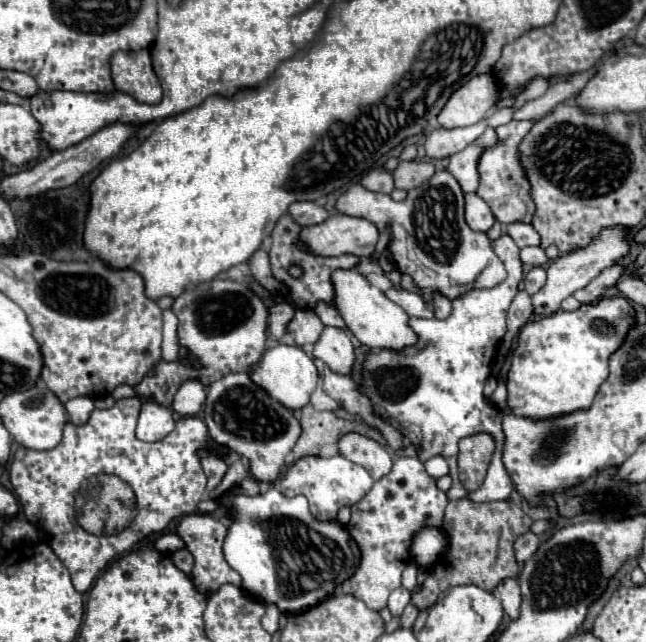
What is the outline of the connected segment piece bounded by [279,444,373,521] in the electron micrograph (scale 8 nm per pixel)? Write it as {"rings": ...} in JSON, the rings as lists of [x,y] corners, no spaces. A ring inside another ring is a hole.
{"rings":[[[326,444],[318,455],[303,457],[295,461],[295,465],[283,475],[279,481],[279,491],[287,497],[305,495],[309,501],[309,509],[319,521],[335,521],[335,515],[341,507],[351,507],[359,503],[365,493],[371,489],[373,477],[353,461],[345,459],[337,450],[337,445]]]}

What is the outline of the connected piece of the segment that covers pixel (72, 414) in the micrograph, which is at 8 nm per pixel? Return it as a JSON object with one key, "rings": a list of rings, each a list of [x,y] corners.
{"rings":[[[73,397],[65,403],[65,409],[69,413],[69,421],[75,425],[83,425],[89,419],[89,413],[95,409],[91,397]]]}

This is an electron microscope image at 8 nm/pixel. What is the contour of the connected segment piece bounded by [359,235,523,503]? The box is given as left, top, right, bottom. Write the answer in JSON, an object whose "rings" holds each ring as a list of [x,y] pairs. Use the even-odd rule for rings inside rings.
{"rings":[[[503,235],[493,241],[493,249],[499,259],[507,259],[507,279],[493,289],[471,289],[465,295],[459,295],[453,299],[453,309],[447,319],[409,317],[409,327],[417,333],[417,343],[401,351],[379,349],[365,353],[359,383],[359,391],[369,397],[373,409],[381,417],[397,421],[401,427],[417,425],[421,429],[417,455],[423,463],[433,455],[447,459],[449,475],[453,479],[447,499],[471,497],[471,501],[477,503],[507,499],[513,491],[501,461],[503,413],[485,399],[483,385],[491,373],[495,351],[507,331],[507,309],[523,277],[523,265],[519,261],[519,247],[511,237]],[[477,433],[489,433],[495,439],[495,451],[483,487],[467,493],[457,477],[457,443],[459,439]]]}

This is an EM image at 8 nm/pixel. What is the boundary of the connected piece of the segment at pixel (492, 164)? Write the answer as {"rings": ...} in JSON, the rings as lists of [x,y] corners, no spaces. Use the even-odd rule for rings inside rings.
{"rings":[[[511,121],[507,125],[497,127],[499,133],[499,145],[495,149],[487,149],[483,157],[479,159],[479,173],[481,173],[481,185],[477,189],[477,195],[487,201],[491,207],[495,219],[503,225],[509,223],[531,223],[531,217],[535,213],[535,203],[529,197],[529,185],[523,173],[523,167],[519,165],[519,141],[527,135],[527,129],[531,129],[533,121]]]}

